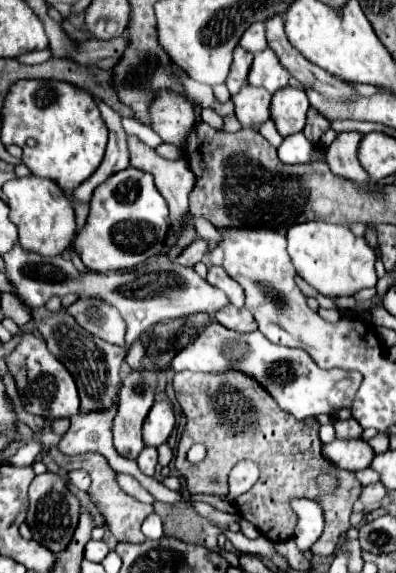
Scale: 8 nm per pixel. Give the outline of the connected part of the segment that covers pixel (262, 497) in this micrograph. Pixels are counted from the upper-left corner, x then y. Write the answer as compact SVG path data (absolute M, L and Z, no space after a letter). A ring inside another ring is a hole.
M178 371L174 375L176 399L186 415L186 427L182 431L182 441L176 451L178 473L186 481L188 493L228 493L228 473L240 459L252 459L260 467L258 483L238 497L238 509L244 519L254 523L262 535L270 541L286 541L294 535L297 516L290 507L292 499L308 497L318 499L324 507L326 527L322 537L312 545L312 553L318 557L334 555L342 535L350 529L352 505L362 493L362 483L352 471L338 469L322 457L322 441L318 437L320 423L316 417L294 419L290 413L282 411L272 395L256 379L248 377L242 371L224 371L224 373L194 373ZM248 403L252 409L252 423L236 417L236 405ZM194 443L206 445L206 457L200 463L190 463L186 459L188 449ZM316 475L334 475L338 487L332 493L318 489Z

